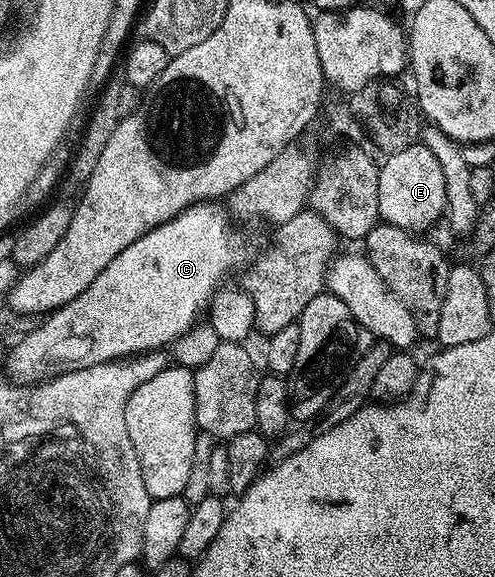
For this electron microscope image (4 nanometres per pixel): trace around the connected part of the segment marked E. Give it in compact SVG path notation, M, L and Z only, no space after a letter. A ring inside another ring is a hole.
M416 142L398 152L390 151L378 174L378 214L384 223L399 226L404 232L425 231L446 215L447 190L444 189L442 166L431 150Z

